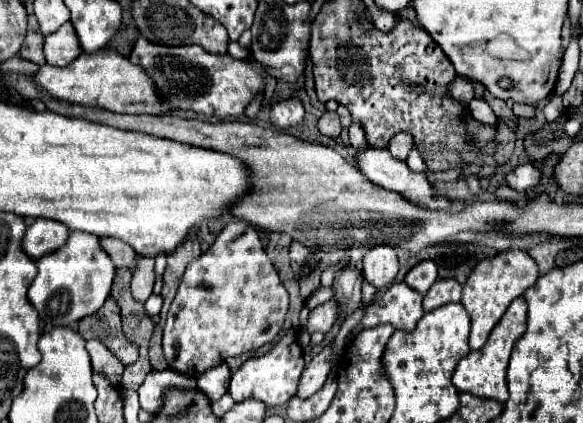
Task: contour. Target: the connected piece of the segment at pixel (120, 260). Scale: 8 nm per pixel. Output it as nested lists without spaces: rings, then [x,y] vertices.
[[[101,238],[101,244],[105,246],[105,252],[113,258],[113,264],[117,268],[123,268],[123,266],[127,266],[129,270],[135,268],[135,262],[139,256],[131,250],[129,244],[125,244],[117,238]]]

